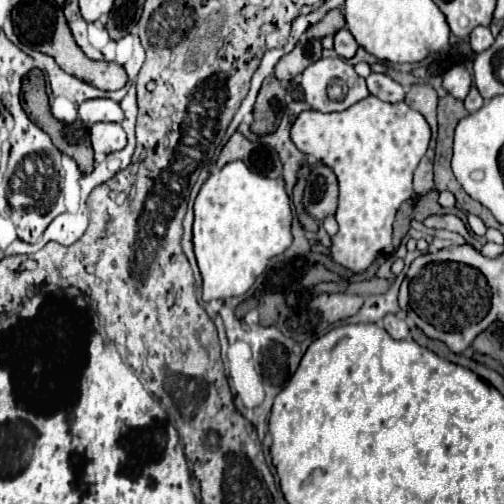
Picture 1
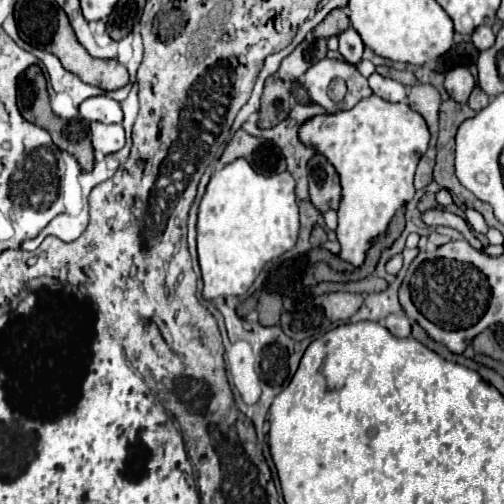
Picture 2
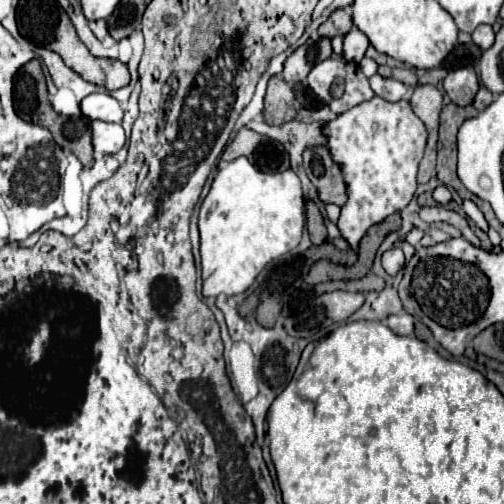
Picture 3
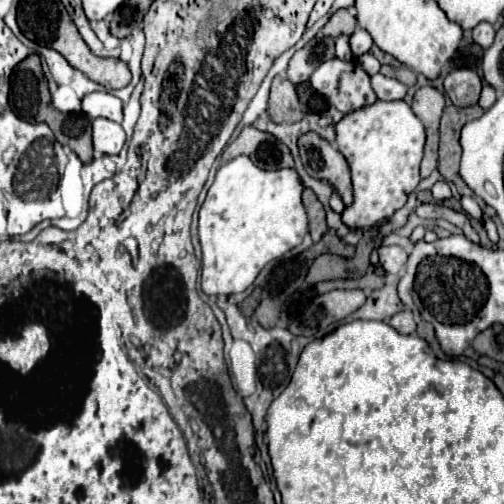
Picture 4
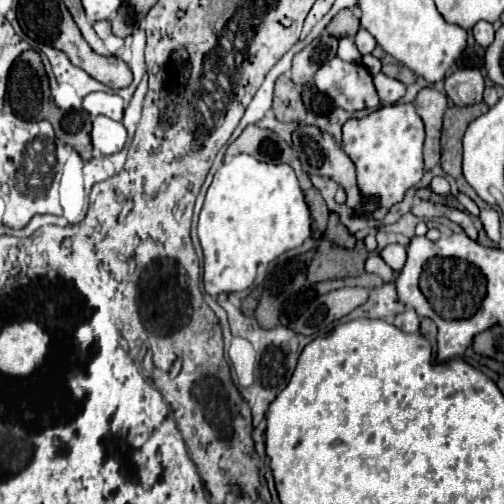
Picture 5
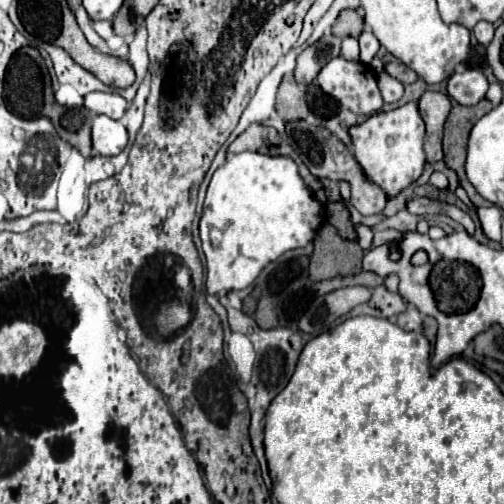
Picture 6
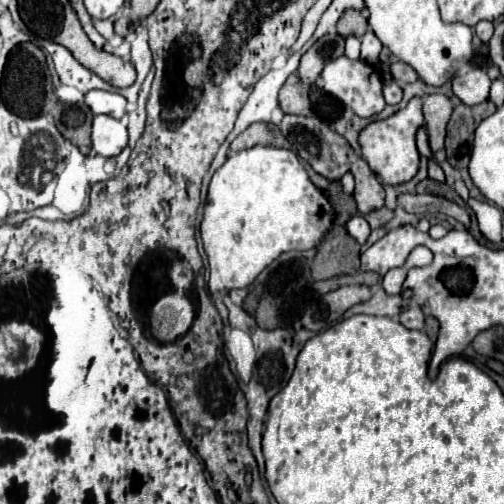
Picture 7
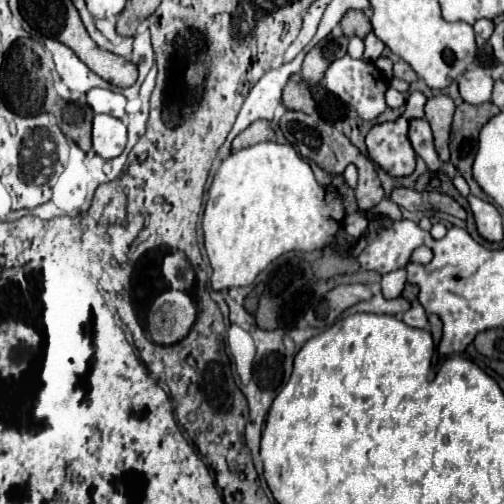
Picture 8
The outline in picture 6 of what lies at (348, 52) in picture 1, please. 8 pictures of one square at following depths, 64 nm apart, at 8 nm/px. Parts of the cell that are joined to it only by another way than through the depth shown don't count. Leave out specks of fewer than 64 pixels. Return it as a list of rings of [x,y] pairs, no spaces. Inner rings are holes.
[[[368,26],[362,30],[358,42],[360,42],[360,60],[362,60],[364,64],[368,64],[368,62],[374,58],[374,54],[378,52],[380,42],[376,40],[376,36],[372,34],[372,30],[370,30]]]

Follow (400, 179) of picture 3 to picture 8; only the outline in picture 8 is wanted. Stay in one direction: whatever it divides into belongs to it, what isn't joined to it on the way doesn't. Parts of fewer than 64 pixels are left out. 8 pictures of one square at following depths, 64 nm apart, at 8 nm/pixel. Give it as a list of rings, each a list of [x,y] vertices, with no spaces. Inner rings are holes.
[[[412,92],[412,96],[408,96],[406,100],[406,110],[392,122],[382,122],[370,128],[370,132],[366,134],[366,148],[368,148],[368,156],[372,158],[372,162],[376,166],[380,166],[386,174],[400,178],[400,176],[410,176],[416,168],[416,152],[410,144],[408,138],[408,128],[410,128],[410,120],[416,118],[424,118],[424,102],[426,96],[422,92]]]

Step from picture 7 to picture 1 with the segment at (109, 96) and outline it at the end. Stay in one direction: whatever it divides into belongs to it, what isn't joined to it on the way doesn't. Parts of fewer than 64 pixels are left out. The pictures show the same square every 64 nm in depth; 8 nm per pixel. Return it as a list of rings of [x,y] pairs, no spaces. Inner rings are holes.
[[[98,98],[98,100],[86,100],[80,104],[78,114],[86,126],[94,122],[122,122],[124,112],[118,102],[110,98]]]

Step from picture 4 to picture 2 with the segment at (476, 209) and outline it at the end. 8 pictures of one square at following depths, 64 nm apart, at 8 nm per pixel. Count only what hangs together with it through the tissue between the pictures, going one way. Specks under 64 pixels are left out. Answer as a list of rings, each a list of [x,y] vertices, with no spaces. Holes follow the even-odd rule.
[[[468,208],[465,211],[466,220],[469,223],[469,225],[472,227],[472,229],[475,232],[486,234],[488,231],[488,226],[483,218],[483,216],[476,212],[476,210]]]

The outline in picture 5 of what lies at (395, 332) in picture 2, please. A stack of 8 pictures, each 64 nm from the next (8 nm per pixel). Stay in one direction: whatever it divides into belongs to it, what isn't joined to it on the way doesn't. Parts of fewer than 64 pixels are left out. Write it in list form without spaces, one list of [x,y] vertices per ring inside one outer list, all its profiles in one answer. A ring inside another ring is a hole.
[[[406,308],[402,314],[398,314],[392,322],[396,328],[400,328],[402,332],[416,332],[418,330],[418,316],[414,312],[414,308]]]

